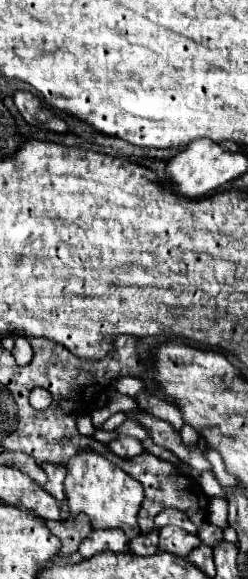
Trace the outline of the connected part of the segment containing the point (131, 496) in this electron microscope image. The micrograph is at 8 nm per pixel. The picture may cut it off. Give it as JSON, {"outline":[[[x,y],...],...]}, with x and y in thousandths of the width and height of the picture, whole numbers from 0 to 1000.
{"outline":[[[331,779],[323,786],[290,789],[274,796],[274,820],[258,831],[274,876],[290,889],[339,886],[363,896],[371,914],[444,914],[476,910],[508,921],[516,931],[565,924],[565,907],[548,900],[565,869],[581,862],[565,834],[532,827],[516,817],[500,817],[484,807],[444,800],[419,786],[395,786],[379,779]]]}

